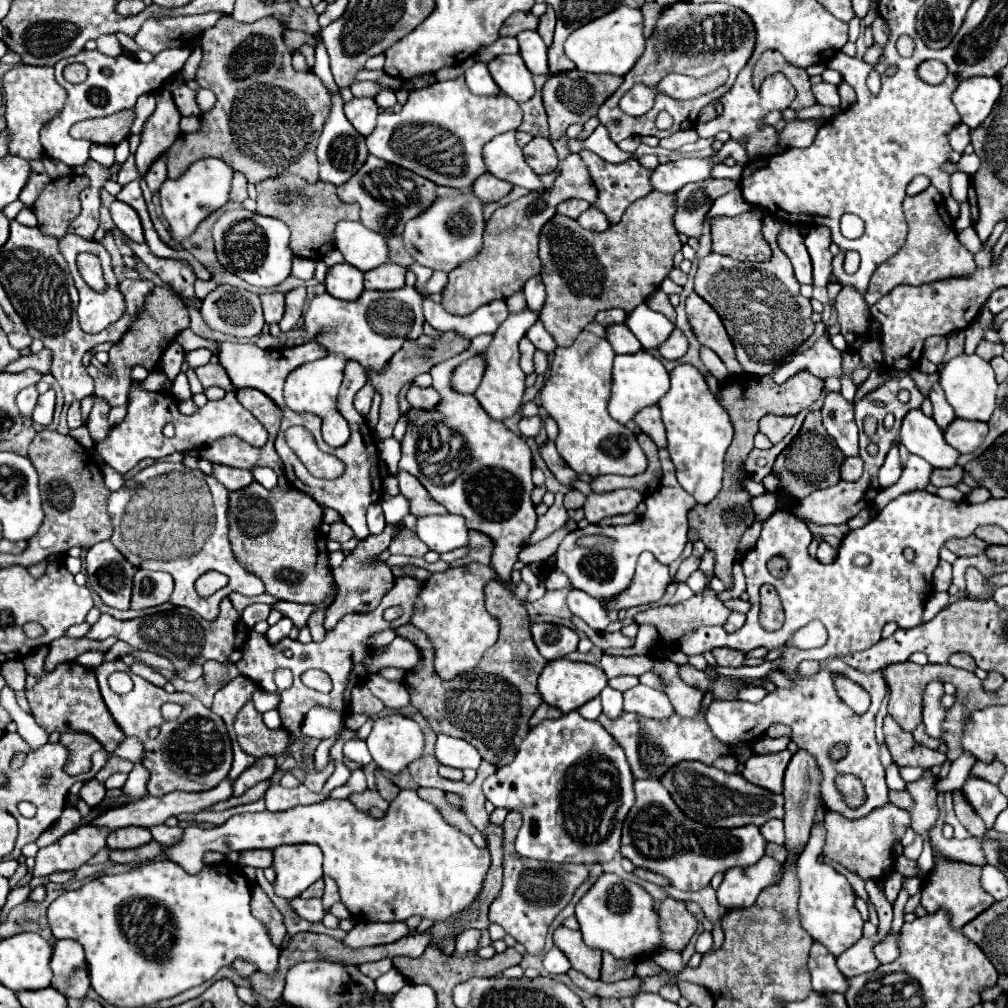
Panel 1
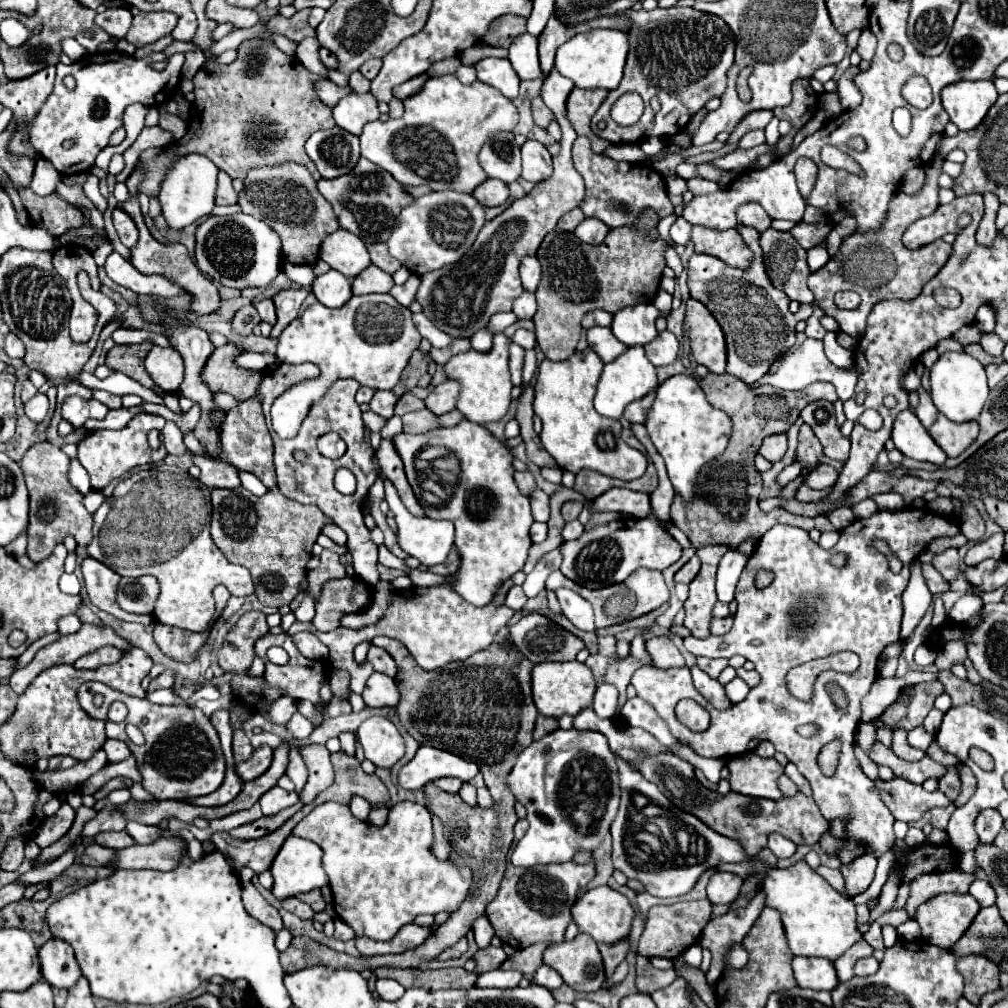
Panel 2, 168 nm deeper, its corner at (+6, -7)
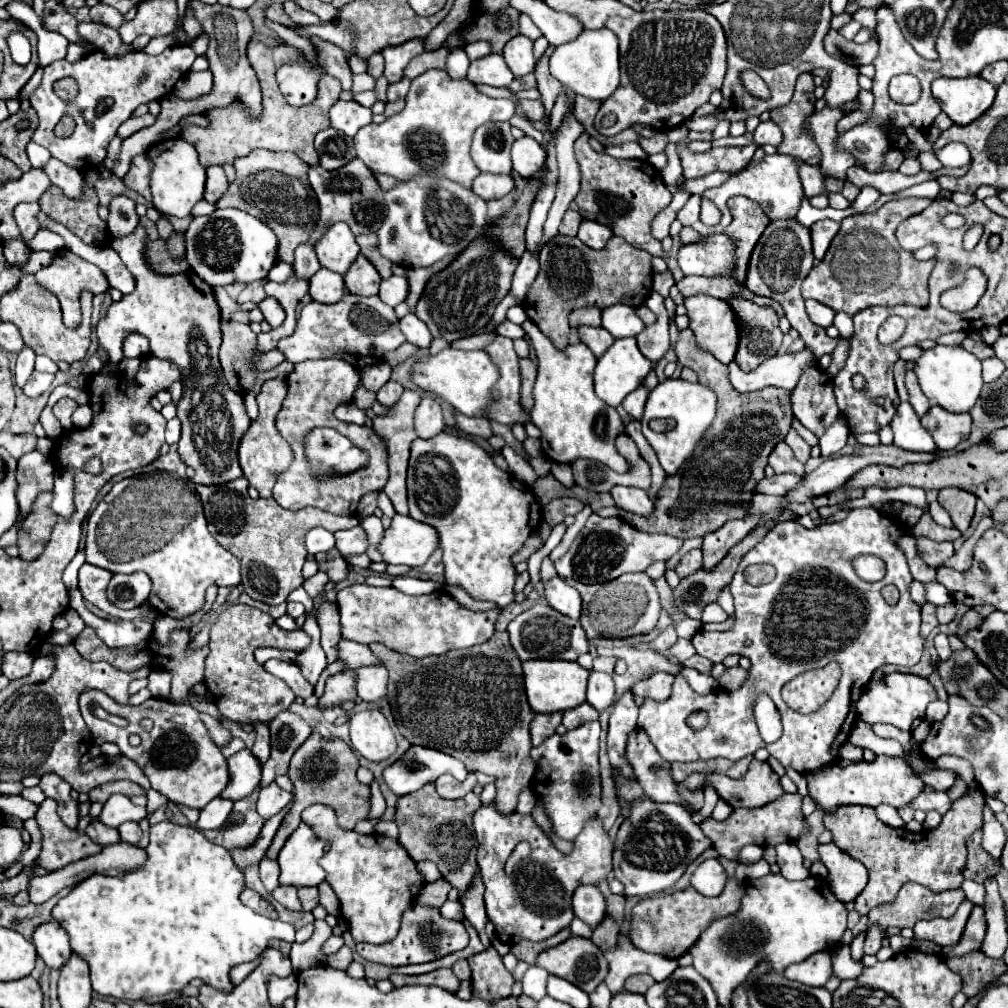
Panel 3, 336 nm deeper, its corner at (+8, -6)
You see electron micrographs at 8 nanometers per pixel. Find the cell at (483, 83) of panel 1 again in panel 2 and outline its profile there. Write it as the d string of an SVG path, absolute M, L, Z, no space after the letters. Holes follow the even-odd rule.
M460 65L458 71L456 71L456 77L462 81L462 83L474 83L476 81L476 71L472 65Z

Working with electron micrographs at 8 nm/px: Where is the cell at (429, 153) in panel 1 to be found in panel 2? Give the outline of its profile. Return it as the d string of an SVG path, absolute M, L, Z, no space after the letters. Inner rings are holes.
M456 75L430 77L422 91L404 99L404 107L406 111L400 119L378 119L364 125L364 131L360 135L360 153L368 161L388 171L402 185L428 185L432 191L452 189L460 193L472 193L474 187L488 179L476 159L482 143L486 143L486 139L490 135L496 135L498 131L512 131L518 123L518 111L514 103L506 99L498 89L480 81L474 81L472 85L462 85Z

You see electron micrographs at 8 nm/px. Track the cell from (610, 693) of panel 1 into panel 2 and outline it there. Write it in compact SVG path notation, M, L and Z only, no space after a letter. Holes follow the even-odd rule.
M600 683L598 689L596 689L596 693L594 693L592 709L602 719L614 717L616 711L618 711L618 691L616 691L616 687L608 685L608 683Z

